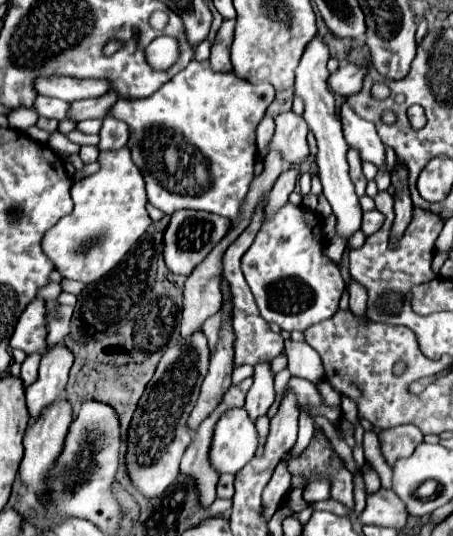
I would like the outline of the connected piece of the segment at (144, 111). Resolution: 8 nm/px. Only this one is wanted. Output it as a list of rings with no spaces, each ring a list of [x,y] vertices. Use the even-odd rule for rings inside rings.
[[[191,61],[155,95],[147,99],[119,99],[119,103],[115,103],[115,109],[111,109],[111,115],[123,119],[131,127],[131,139],[127,147],[131,149],[133,161],[145,177],[149,203],[167,215],[179,209],[197,209],[229,217],[231,221],[239,219],[239,203],[243,203],[243,195],[247,195],[247,187],[253,179],[253,165],[257,155],[255,127],[263,119],[265,109],[273,97],[275,91],[265,81],[253,85],[239,79],[235,73],[211,71],[209,61]],[[167,145],[179,147],[177,165],[165,163]]]

